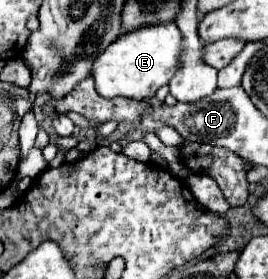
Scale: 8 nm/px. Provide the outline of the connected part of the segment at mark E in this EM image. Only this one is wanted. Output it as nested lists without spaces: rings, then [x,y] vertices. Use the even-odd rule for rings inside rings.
[[[174,22],[140,26],[132,32],[120,34],[120,38],[116,38],[116,42],[112,42],[92,64],[90,76],[94,78],[96,92],[104,98],[116,98],[116,96],[124,96],[130,100],[152,98],[156,90],[168,84],[174,72],[178,70],[180,44],[182,44],[182,34]]]

